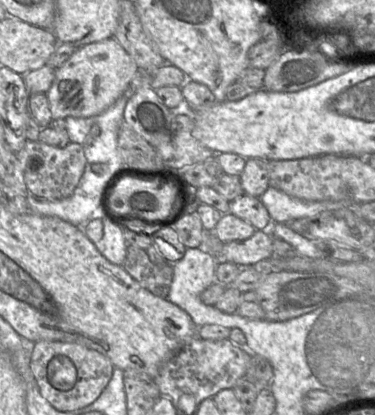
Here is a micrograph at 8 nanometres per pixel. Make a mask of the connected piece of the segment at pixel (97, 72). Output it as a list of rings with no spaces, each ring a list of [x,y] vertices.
[[[114,37],[78,47],[63,65],[55,69],[54,81],[47,92],[52,118],[101,114],[128,91],[138,69]]]

